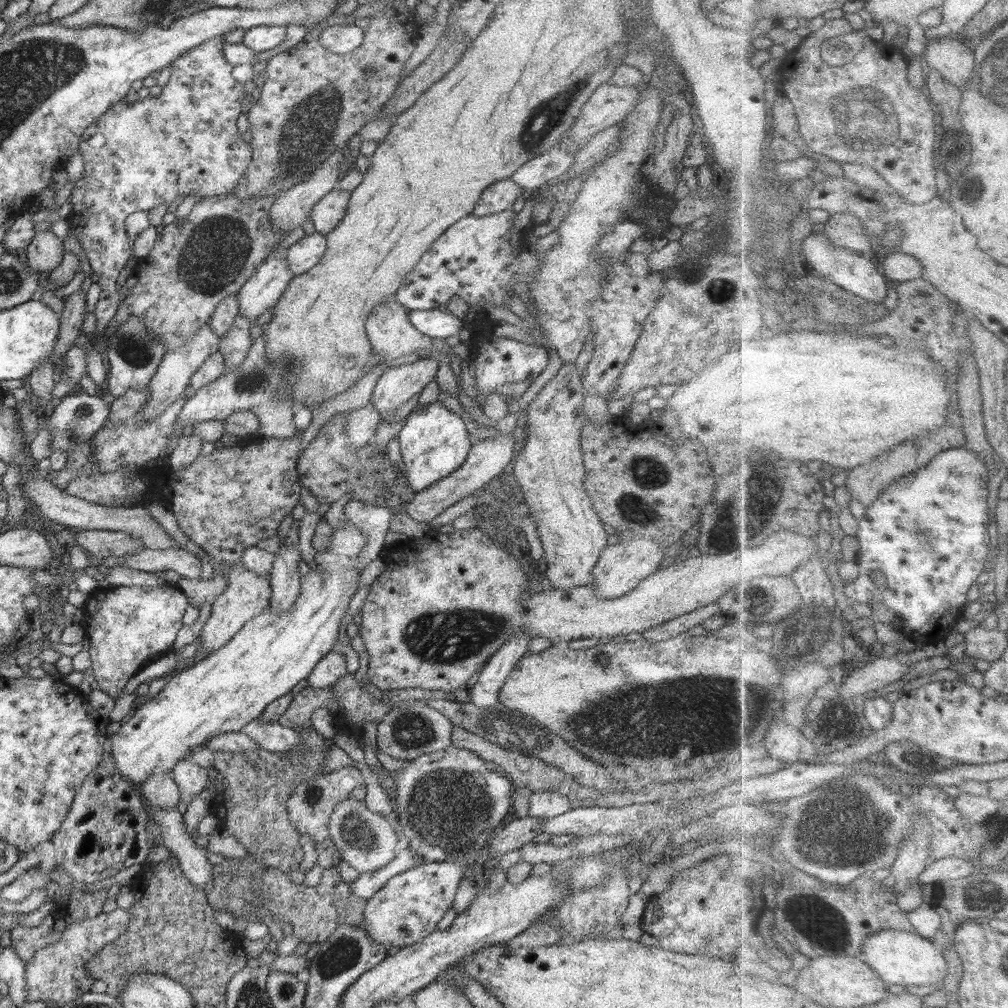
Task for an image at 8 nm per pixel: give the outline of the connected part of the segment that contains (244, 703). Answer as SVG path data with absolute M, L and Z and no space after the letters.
M347 517L344 522L344 529L333 532L328 548L316 551L315 561L320 571L312 570L310 575L301 578L300 594L288 610L279 610L278 614L269 608L264 610L248 621L222 648L172 672L170 681L160 693L147 699L131 717L121 722L118 732L110 735L107 742L111 743L112 760L122 778L140 787L157 770L171 772L178 761L191 759L191 750L196 746L205 747L209 738L242 731L244 726L259 718L273 700L288 694L298 682L307 678L316 664L332 650L340 621L346 615L350 599L360 588L363 572L357 557L362 554L365 538Z

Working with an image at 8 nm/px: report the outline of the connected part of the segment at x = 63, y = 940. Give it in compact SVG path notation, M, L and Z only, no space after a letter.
M118 907L110 914L101 913L94 918L65 926L62 936L54 944L45 946L34 953L34 956L25 963L25 979L27 982L27 1002L42 1000L56 1002L58 1007L64 1006L73 1000L90 992L95 978L90 978L85 966L87 962L106 946L124 934L130 924L130 914L127 910Z

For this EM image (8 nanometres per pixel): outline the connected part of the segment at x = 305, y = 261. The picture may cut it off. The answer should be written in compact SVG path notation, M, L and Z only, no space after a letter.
M316 231L312 235L304 235L284 252L290 272L295 276L308 272L320 262L326 249L327 240L324 234Z

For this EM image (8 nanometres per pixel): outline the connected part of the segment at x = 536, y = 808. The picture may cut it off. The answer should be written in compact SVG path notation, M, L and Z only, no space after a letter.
M536 791L530 798L528 817L550 819L572 810L572 797L566 793Z

